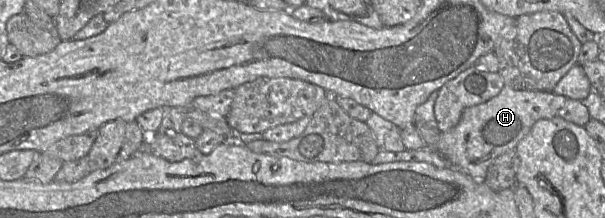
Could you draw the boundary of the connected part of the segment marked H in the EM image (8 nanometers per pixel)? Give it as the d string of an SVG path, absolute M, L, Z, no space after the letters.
M504 86L501 92L487 102L464 110L456 126L441 132L435 151L457 169L476 181L483 181L488 167L501 154L515 150L517 144L540 119L557 116L568 98L553 91L515 90Z

